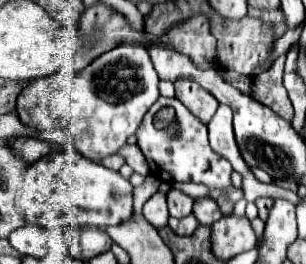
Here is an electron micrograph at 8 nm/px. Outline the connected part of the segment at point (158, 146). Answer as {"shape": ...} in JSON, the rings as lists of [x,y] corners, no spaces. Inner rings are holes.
{"shape":[[[159,96],[159,100],[149,108],[143,122],[139,124],[135,138],[137,138],[137,146],[143,150],[149,162],[149,170],[153,176],[157,176],[159,180],[169,180],[169,182],[197,182],[197,184],[205,184],[209,190],[218,190],[218,206],[221,212],[223,215],[233,213],[234,203],[225,192],[231,186],[233,168],[227,158],[211,150],[209,140],[207,140],[207,126],[199,122],[197,116],[193,116],[177,98]],[[161,106],[175,108],[175,120],[165,130],[157,130],[153,126],[153,114]]]}

